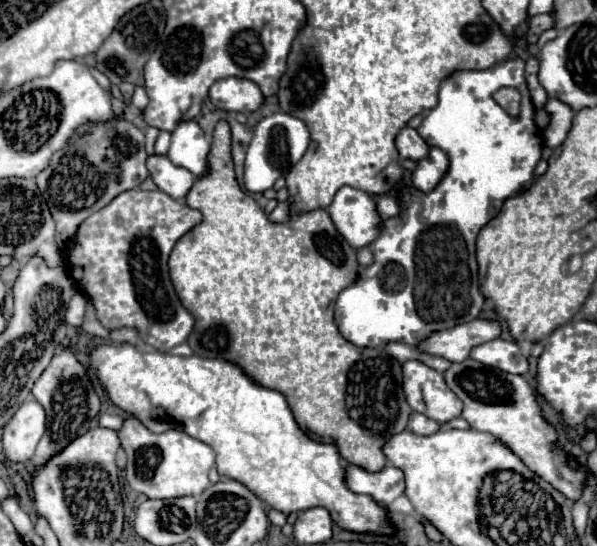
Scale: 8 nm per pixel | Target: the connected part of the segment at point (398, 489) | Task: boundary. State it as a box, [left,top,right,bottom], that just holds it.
[346,464,406,504]

